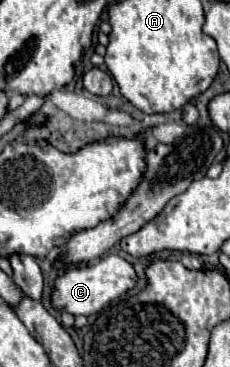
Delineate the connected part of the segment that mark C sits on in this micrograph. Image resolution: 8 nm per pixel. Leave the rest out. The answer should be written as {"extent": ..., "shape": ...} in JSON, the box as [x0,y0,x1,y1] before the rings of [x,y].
{"extent":[50,254,136,316],"shape":[[[110,254],[106,258],[100,258],[96,264],[68,268],[68,272],[64,272],[54,280],[50,302],[60,312],[70,312],[72,316],[90,316],[100,312],[114,298],[132,290],[134,284],[136,284],[136,272],[132,264],[116,254]]]}

